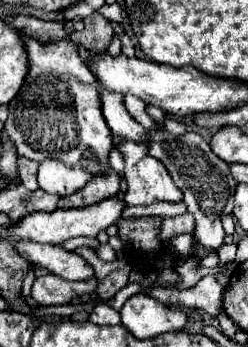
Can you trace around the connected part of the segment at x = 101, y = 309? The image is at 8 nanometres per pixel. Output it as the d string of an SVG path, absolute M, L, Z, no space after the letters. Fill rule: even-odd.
M100 303L90 313L90 321L96 325L116 325L116 323L120 323L120 315L112 307L108 307L106 303Z

